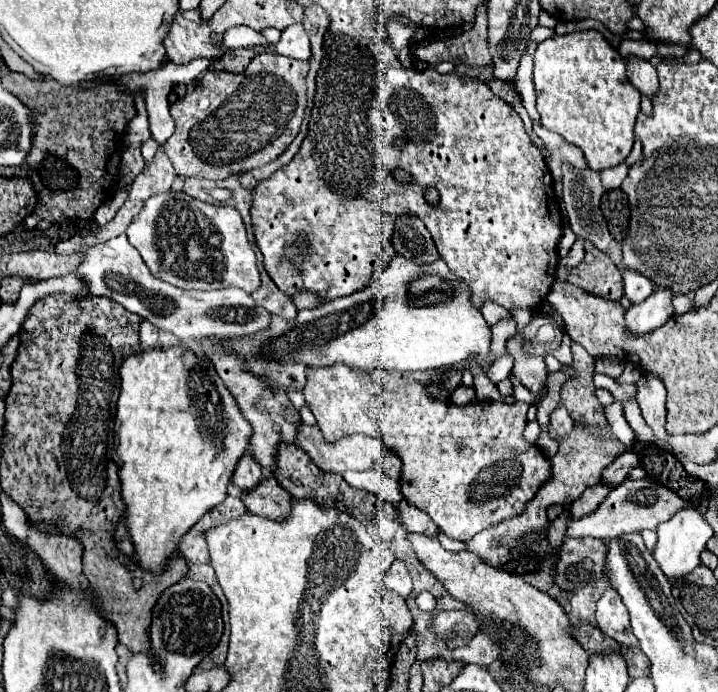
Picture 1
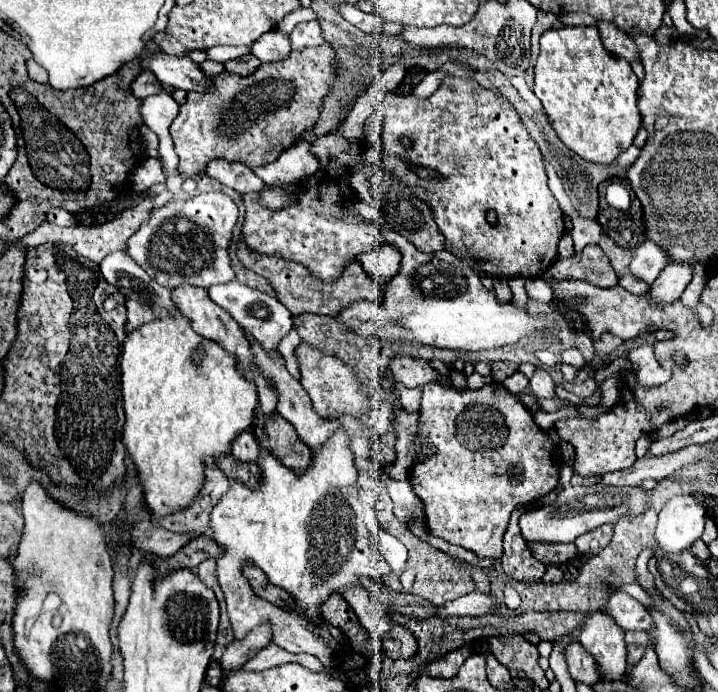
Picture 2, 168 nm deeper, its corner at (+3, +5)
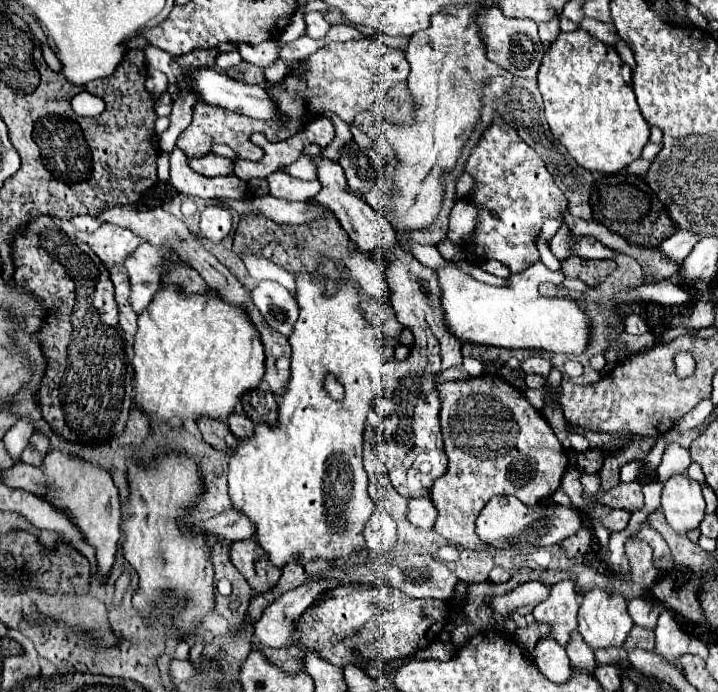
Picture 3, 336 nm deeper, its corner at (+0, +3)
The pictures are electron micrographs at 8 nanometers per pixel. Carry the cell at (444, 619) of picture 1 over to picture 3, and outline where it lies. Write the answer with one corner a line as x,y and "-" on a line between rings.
534,580
534,582
526,582
518,588
514,588
512,592
504,594
504,596
492,596
492,610
500,616
512,614
514,620
520,620
524,614
532,612
534,606
542,600
546,600
550,596
550,586

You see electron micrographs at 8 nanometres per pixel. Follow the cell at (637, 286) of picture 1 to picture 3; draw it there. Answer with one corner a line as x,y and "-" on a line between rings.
678,230
676,234
672,234
660,244
660,252
664,252
674,262
682,262
698,240
700,240
698,234
690,234
688,230

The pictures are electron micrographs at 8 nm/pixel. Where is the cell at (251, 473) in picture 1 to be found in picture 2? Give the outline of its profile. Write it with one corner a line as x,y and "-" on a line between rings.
247,430
239,438
235,438
235,444
233,444
233,452
231,454
239,462
257,462
261,450
259,450
259,444
257,444
255,436

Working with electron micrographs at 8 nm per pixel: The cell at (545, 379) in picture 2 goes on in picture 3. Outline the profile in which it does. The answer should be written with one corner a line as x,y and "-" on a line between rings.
530,356
526,360
522,360
522,370
526,374
542,374
542,376
548,376
552,364
546,360
546,358
540,358
540,356

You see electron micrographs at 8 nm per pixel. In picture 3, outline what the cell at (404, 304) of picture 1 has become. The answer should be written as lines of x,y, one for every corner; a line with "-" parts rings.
542,262
524,272
510,274
506,286
490,286
460,272
454,264
438,268
442,308
450,332
462,342
490,344
498,348
532,348
562,354
582,354
590,346
590,318
570,294
542,296
536,284
536,270

